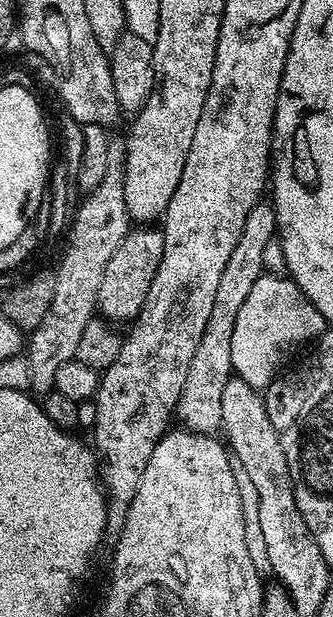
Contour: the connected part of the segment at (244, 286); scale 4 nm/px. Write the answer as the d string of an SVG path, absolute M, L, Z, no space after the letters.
M271 201L257 202L250 216L246 216L246 224L242 224L242 236L238 236L234 252L230 252L230 260L222 272L218 293L214 296L214 309L210 312L210 320L206 320L206 332L202 332L202 340L198 340L198 348L186 372L186 384L182 388L182 396L178 400L175 413L177 419L184 421L181 423L185 430L215 435L221 429L222 388L234 374L230 360L230 336L234 336L234 323L238 320L238 311L242 309L246 295L265 274L262 259L266 244L270 244L270 240L277 237L277 234L276 210Z

